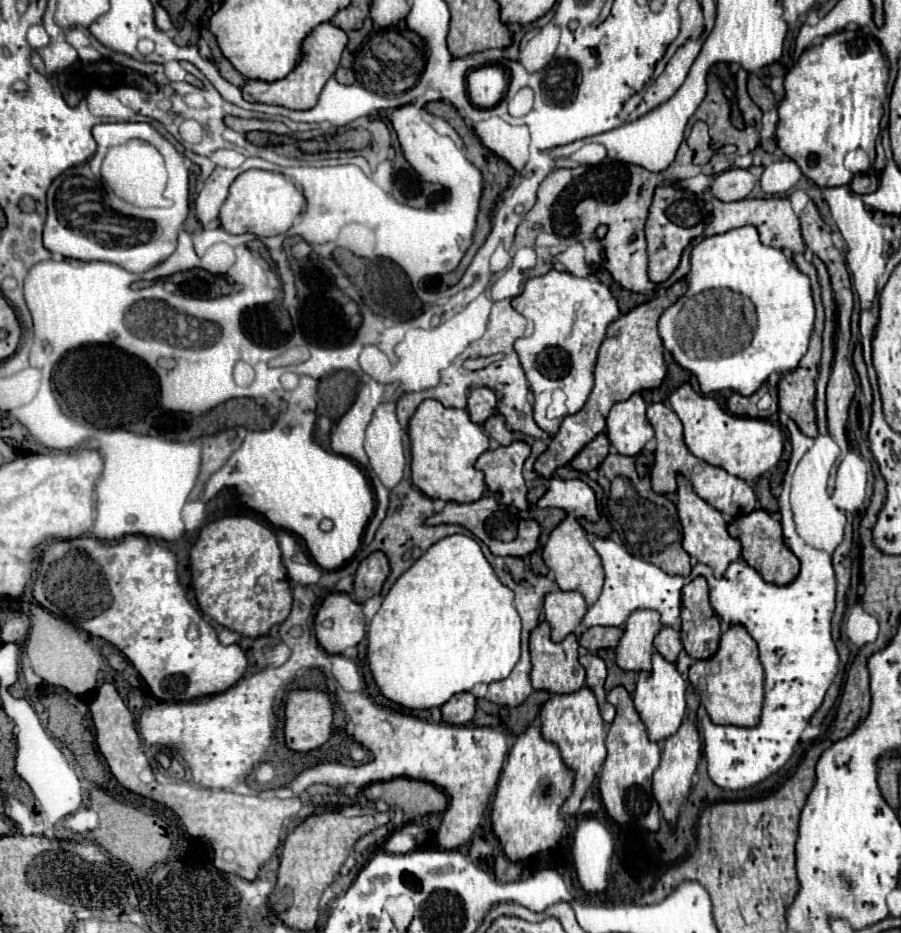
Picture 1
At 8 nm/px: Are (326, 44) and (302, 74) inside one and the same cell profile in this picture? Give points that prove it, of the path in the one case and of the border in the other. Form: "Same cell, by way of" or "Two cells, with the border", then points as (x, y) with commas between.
Same cell, by way of (318, 61)

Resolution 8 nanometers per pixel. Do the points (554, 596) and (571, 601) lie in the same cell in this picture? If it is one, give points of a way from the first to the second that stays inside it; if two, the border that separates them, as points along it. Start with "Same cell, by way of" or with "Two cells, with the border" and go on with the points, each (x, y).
Same cell, by way of (563, 599)

